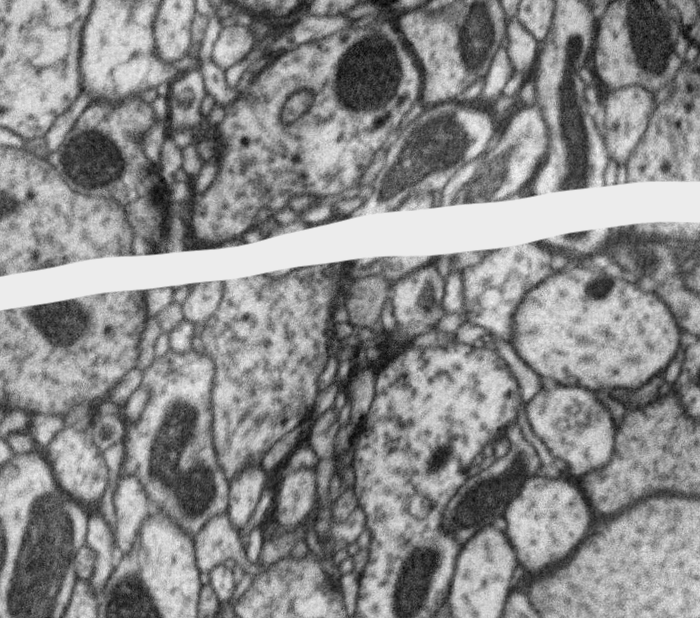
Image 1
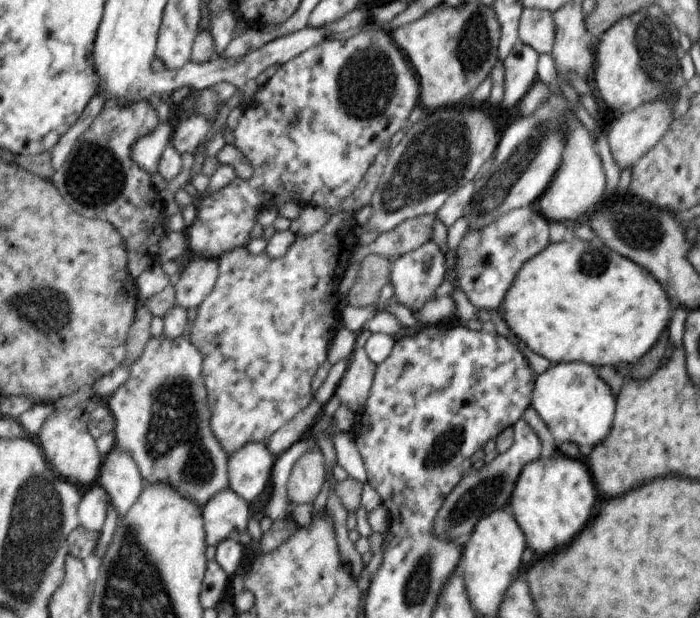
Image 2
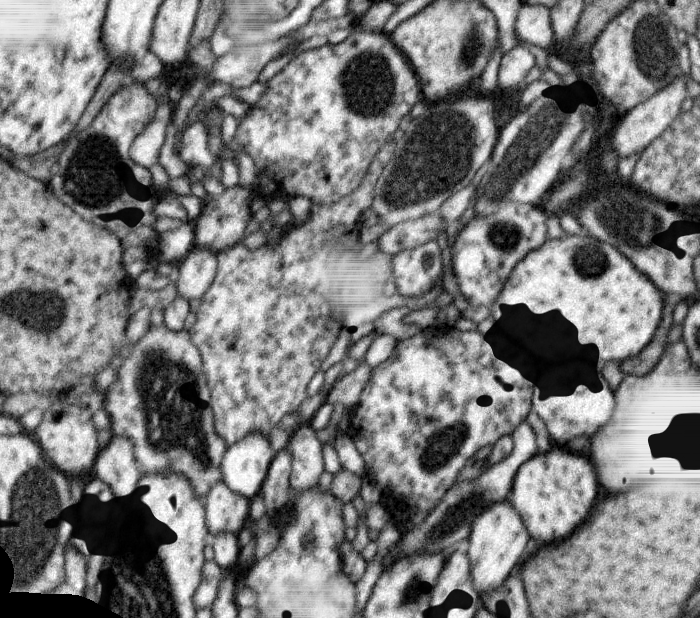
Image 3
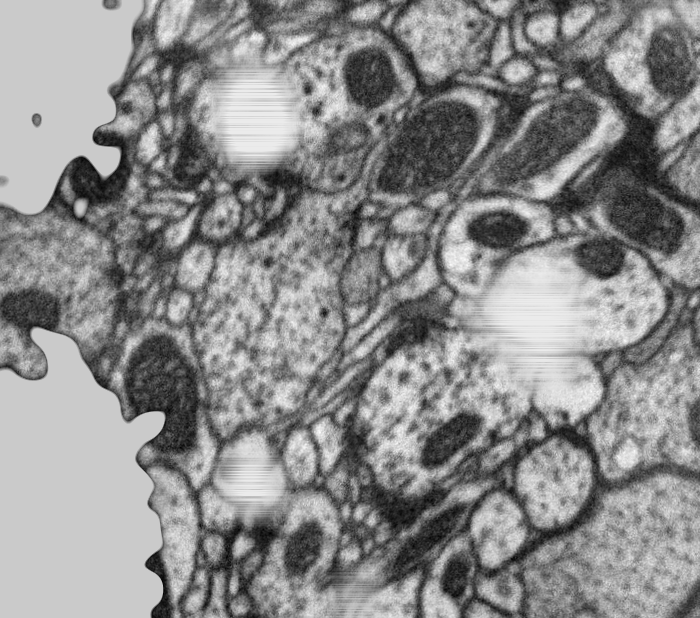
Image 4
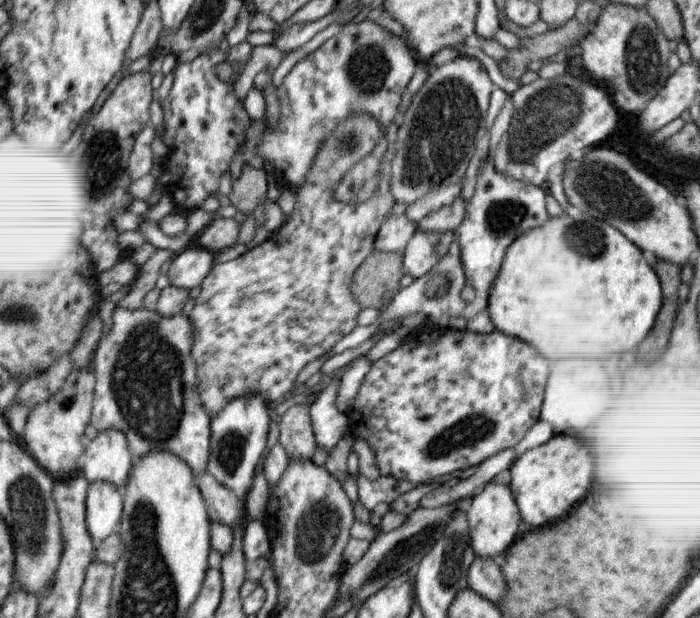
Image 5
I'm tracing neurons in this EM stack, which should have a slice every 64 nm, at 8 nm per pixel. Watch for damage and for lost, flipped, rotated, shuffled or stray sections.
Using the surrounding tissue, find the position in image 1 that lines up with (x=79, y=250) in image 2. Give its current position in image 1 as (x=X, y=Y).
(x=79, y=228)

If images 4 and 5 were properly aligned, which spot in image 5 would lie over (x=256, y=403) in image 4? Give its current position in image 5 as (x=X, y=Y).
(x=248, y=386)

